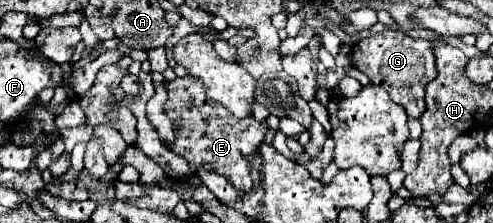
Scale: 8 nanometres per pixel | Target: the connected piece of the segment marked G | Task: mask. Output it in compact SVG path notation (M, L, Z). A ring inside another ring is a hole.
M383 30L379 34L373 34L369 38L359 40L351 50L351 62L357 70L369 76L373 84L383 86L389 96L405 108L409 118L419 118L425 110L425 86L433 80L437 74L435 60L429 48L427 40L411 38L401 30Z

